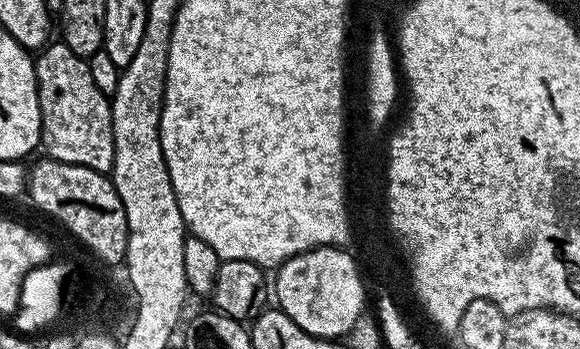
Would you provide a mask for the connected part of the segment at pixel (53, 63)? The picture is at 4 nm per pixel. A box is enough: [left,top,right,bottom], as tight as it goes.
[34,42,114,173]

